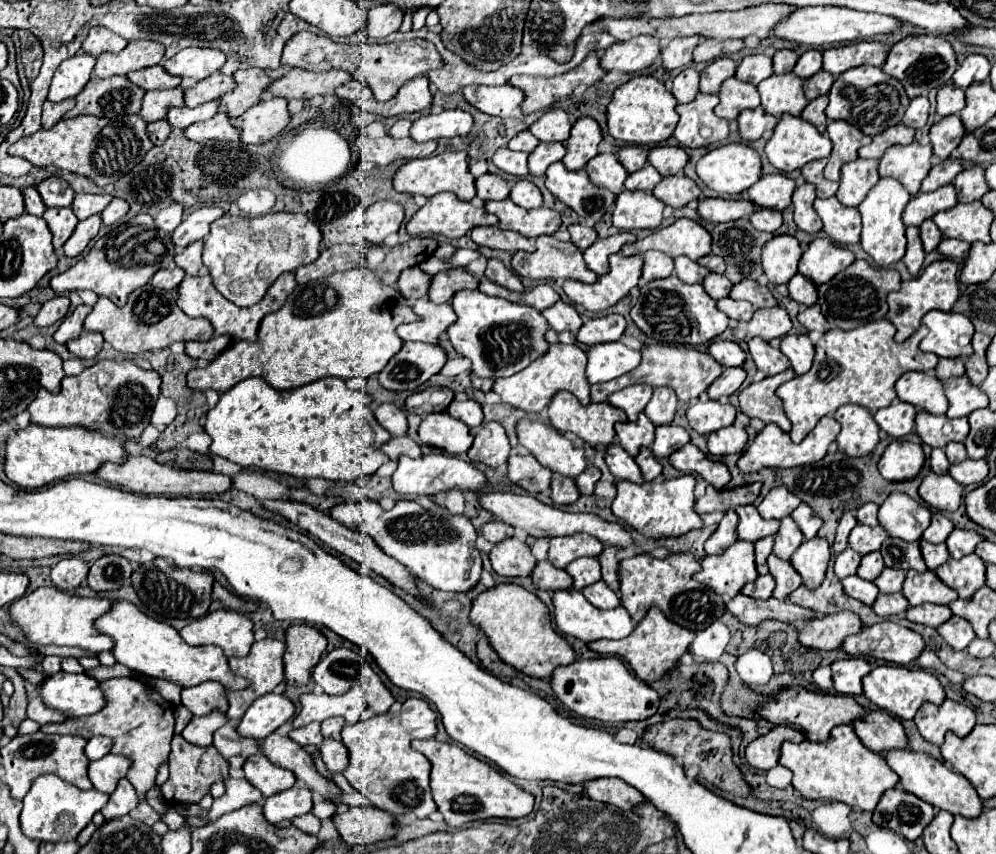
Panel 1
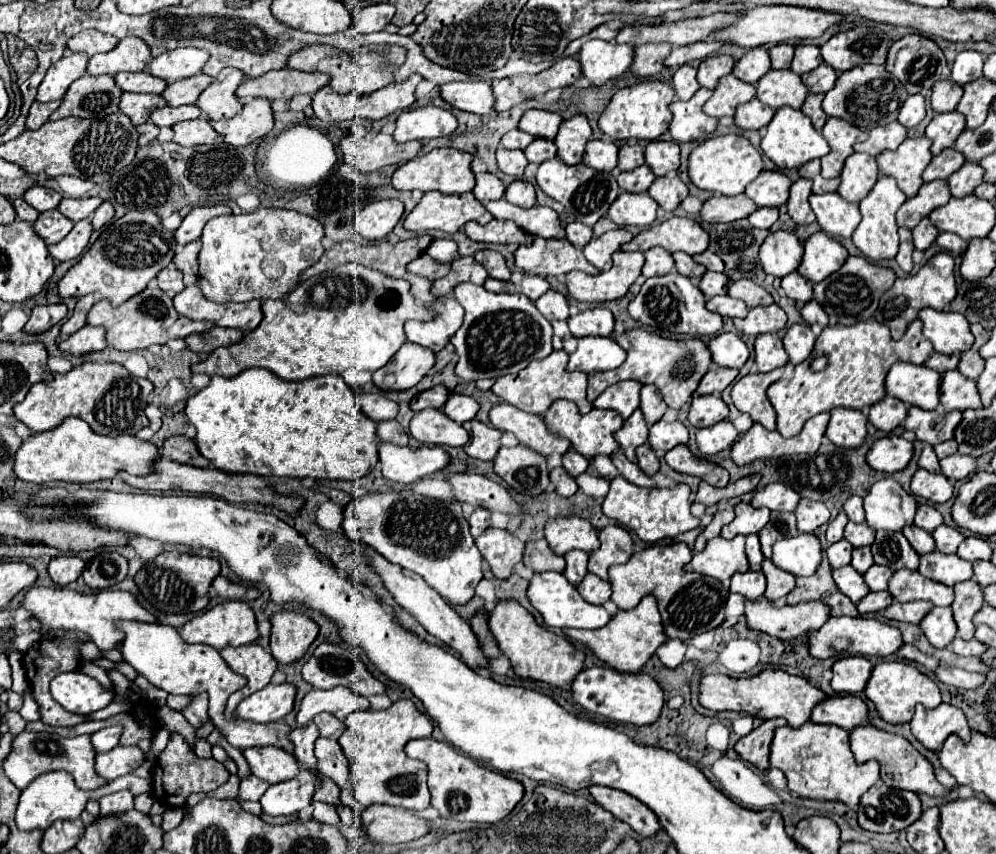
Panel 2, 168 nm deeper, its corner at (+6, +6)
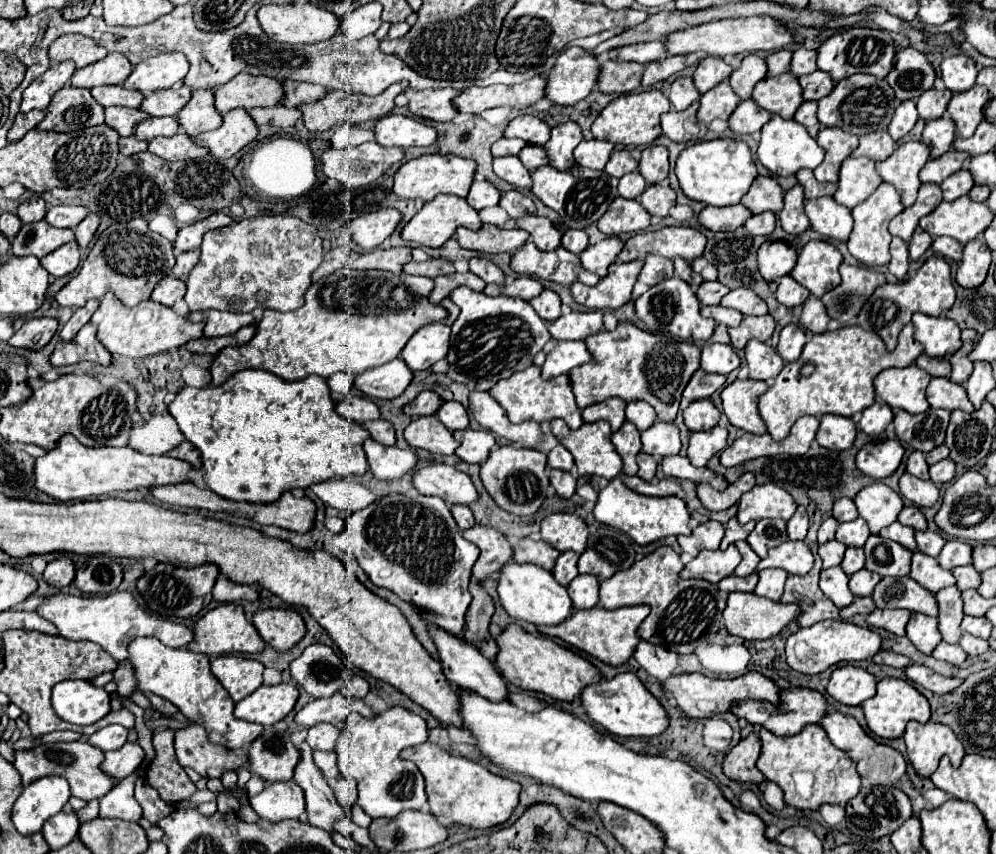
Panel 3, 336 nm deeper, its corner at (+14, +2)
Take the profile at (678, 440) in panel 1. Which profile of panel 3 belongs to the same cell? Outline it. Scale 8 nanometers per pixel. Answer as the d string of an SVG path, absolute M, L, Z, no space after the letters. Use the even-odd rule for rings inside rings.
M654 422L642 432L642 450L652 456L672 456L680 452L680 430L670 422Z

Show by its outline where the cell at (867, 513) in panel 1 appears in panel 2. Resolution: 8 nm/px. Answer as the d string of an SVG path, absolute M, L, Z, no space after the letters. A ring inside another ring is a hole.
M852 496L846 500L844 510L848 514L848 518L852 522L864 522L864 506L862 506L862 498L860 496Z

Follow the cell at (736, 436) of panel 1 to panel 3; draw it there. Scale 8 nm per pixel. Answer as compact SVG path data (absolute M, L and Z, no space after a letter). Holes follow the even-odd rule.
M714 426L712 430L706 432L692 432L690 446L688 446L688 460L694 466L706 466L714 454L726 448L726 438L728 432L726 428L720 426Z

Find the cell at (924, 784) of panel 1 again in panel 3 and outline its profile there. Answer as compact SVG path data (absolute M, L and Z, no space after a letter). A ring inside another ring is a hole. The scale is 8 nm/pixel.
M830 708L830 710L826 712L826 716L822 716L822 720L820 720L818 724L826 730L830 742L832 742L836 748L844 750L844 752L858 764L858 774L860 774L862 778L868 778L872 784L892 786L898 778L902 778L902 776L906 774L906 760L904 760L904 756L902 756L898 750L890 748L890 746L876 744L876 742L860 728L860 724L858 724L852 716L846 716L846 714Z

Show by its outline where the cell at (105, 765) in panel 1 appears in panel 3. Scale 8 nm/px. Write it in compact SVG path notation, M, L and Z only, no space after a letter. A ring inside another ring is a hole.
M126 742L122 748L114 752L106 752L106 760L102 762L102 770L116 780L122 780L130 776L140 762L144 760L144 750L140 748L138 742Z

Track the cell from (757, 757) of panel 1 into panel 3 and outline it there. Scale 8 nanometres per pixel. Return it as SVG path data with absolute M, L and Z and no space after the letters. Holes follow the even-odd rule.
M752 732L748 738L740 740L724 758L722 770L734 782L744 784L762 784L764 776L756 768L756 760L760 756L760 738Z

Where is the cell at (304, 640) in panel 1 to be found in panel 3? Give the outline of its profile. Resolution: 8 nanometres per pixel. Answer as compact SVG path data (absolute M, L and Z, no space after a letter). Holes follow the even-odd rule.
M266 608L258 610L252 618L262 640L278 652L290 650L304 634L304 620L296 610L290 608Z

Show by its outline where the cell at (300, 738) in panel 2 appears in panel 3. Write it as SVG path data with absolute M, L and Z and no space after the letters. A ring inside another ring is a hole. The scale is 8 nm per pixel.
M302 746L300 752L302 752L302 758L300 758L300 764L296 766L294 782L306 794L308 822L326 832L336 832L334 824L338 820L348 818L348 810L344 810L338 804L334 792L328 788L326 780L322 778L322 772L314 766L312 750L308 746Z

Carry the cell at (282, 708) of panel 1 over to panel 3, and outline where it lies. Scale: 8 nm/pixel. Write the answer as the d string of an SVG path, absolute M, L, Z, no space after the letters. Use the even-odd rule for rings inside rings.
M276 684L260 686L256 692L246 696L236 704L234 716L246 722L256 722L262 726L272 726L284 720L298 700L296 684Z

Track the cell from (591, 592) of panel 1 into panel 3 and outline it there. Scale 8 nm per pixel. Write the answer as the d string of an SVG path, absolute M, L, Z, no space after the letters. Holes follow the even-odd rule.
M580 574L576 580L572 580L568 586L568 596L574 608L578 610L594 608L598 604L598 588L600 582L590 574Z

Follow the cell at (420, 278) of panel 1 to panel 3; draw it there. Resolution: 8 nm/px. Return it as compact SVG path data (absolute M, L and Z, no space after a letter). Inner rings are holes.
M430 258L426 262L408 262L404 268L406 274L418 274L418 276L442 276L442 274L454 274L454 264L444 258Z

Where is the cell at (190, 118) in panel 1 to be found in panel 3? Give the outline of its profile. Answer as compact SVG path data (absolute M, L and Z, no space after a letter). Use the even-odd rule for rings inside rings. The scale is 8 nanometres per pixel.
M148 118L136 128L138 140L152 140L156 136L174 136L178 134L178 120L176 118Z

